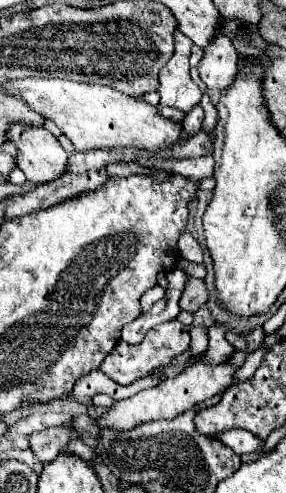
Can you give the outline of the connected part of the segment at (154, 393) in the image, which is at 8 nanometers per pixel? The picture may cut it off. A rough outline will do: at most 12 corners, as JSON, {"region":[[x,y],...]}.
{"region":[[196,363],[116,401],[98,429],[174,419],[236,383],[232,363]]}

